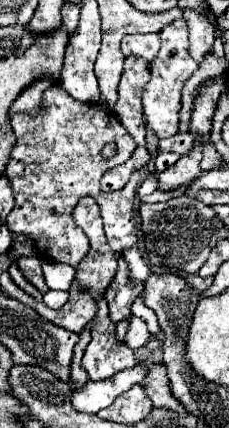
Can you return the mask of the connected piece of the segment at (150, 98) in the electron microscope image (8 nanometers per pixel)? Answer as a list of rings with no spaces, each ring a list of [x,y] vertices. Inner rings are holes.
[[[176,19],[160,31],[160,51],[150,63],[152,79],[148,81],[142,103],[146,125],[156,133],[156,137],[172,137],[178,133],[178,111],[180,111],[180,93],[184,81],[198,69],[198,63],[188,55],[188,29],[184,19]]]

